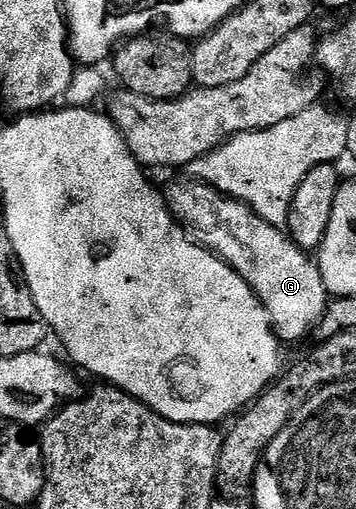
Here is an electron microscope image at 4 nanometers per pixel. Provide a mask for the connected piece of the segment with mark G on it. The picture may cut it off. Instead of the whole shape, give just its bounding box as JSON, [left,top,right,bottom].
[164,178,331,340]

